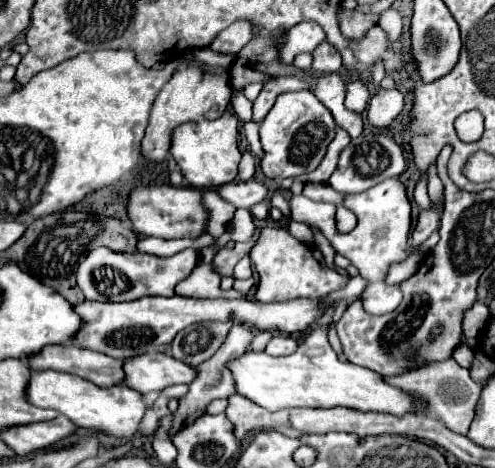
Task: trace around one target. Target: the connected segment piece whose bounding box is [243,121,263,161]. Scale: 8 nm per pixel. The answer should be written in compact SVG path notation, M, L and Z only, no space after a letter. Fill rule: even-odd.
M249 121L249 123L243 125L243 131L245 131L245 137L249 141L249 147L251 147L253 155L257 157L257 161L261 161L263 149L261 149L261 141L259 141L259 125L255 121Z

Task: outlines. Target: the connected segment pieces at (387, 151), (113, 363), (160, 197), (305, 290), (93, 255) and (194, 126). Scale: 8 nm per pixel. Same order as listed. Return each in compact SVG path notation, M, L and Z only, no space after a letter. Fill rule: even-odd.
M365 131L341 151L337 171L329 177L329 185L339 193L361 193L389 177L399 177L405 171L403 149L381 131Z
M67 343L67 345L49 345L39 355L29 357L31 369L55 369L79 375L99 387L121 385L123 383L123 359L113 359L105 353L89 351L85 347Z
M173 185L133 187L127 197L127 217L131 219L133 229L137 233L147 237L161 237L161 239L203 235L207 223L207 211L201 205L201 193L197 189L183 189Z
M281 227L261 229L261 237L257 245L251 249L249 257L259 273L255 299L261 303L289 301L295 297L323 297L335 289L343 289L349 281L349 275L341 275L325 265L323 253L317 251L317 247L307 247L305 243L297 241L287 229Z
M99 247L89 251L77 269L77 285L91 301L133 301L145 295L174 295L175 285L187 279L197 265L197 251L185 249L173 257L155 257L147 253L115 253Z
M225 111L215 121L185 123L185 125L179 125L177 129L173 129L169 153L177 161L181 173L189 185L193 185L197 189L221 187L225 183L235 181L235 177L237 177L237 165L241 159L237 135L239 135L239 119L233 111Z

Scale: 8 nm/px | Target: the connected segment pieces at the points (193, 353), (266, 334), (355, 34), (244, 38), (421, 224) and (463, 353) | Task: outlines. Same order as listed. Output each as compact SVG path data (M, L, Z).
M219 321L191 325L177 333L171 343L171 355L189 365L201 365L221 347L231 327L231 323Z
M259 331L255 334L251 344L249 345L247 352L251 351L263 351L266 347L266 344L273 336L273 333L270 331Z
M339 7L337 19L339 19L343 37L347 37L347 39L363 39L367 35L367 31L379 23L379 15L347 11L345 7Z
M235 21L217 35L217 39L211 43L211 49L219 53L239 53L251 39L253 25L249 25L249 21Z
M431 207L429 211L421 211L417 227L415 227L413 235L411 235L411 245L419 247L423 241L427 241L429 235L437 229L437 225L439 225L439 217L437 217L435 207Z
M459 345L453 351L453 359L457 359L457 363L461 363L463 367L471 367L471 363L473 363L473 351L467 345Z

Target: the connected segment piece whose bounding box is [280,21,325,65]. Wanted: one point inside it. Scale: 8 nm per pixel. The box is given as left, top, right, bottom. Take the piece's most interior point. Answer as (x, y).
(304, 37)

